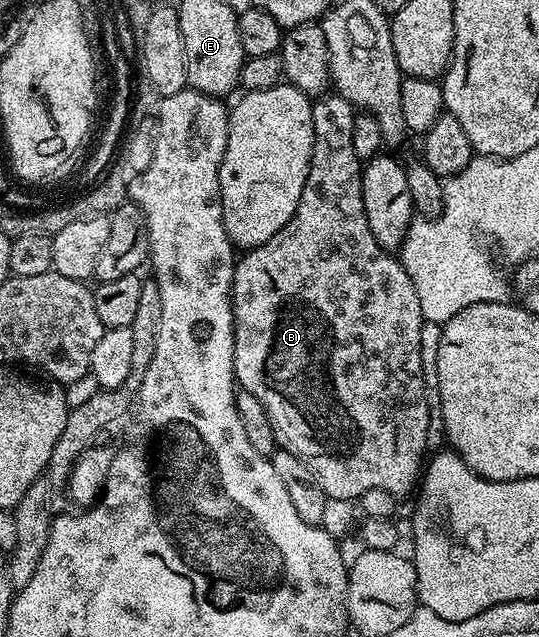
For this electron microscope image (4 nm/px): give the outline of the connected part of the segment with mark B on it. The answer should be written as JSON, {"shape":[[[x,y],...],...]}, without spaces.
{"shape":[[[330,93],[325,97],[319,98],[313,104],[313,109],[314,148],[310,158],[308,181],[304,181],[304,193],[300,193],[300,205],[296,205],[296,213],[292,213],[288,225],[284,225],[284,229],[280,229],[280,233],[276,233],[276,237],[268,237],[268,241],[264,241],[264,245],[249,248],[243,254],[246,256],[243,259],[241,256],[234,265],[234,290],[230,292],[230,300],[234,306],[234,378],[241,390],[252,393],[252,397],[256,397],[256,401],[260,401],[260,405],[264,405],[264,409],[268,413],[268,421],[272,421],[272,429],[274,430],[278,447],[283,451],[292,453],[296,457],[305,459],[310,467],[310,471],[316,477],[316,481],[324,489],[327,499],[344,498],[358,501],[370,489],[382,489],[395,497],[402,497],[402,495],[408,494],[410,490],[413,492],[416,484],[419,482],[420,472],[424,467],[422,450],[425,449],[426,438],[430,435],[430,403],[426,400],[426,375],[422,372],[422,327],[424,328],[424,320],[422,310],[420,309],[420,297],[416,297],[416,285],[412,285],[412,277],[408,277],[408,273],[402,268],[401,262],[391,252],[384,250],[376,241],[376,237],[372,237],[372,229],[368,229],[368,217],[364,213],[364,197],[362,196],[362,168],[364,163],[363,160],[356,157],[356,148],[352,145],[352,125],[354,124],[356,108],[343,95]]]}

